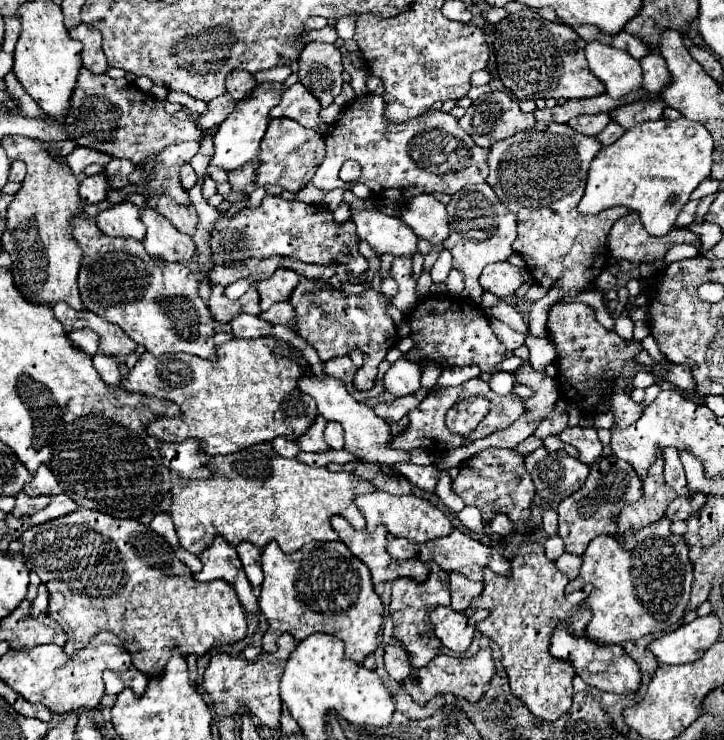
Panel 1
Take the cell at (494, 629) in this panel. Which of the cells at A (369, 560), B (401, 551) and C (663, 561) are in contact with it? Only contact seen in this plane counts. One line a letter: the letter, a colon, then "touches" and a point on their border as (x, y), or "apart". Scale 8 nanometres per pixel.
A: apart
B: touches (496, 572)
C: touches (585, 597)

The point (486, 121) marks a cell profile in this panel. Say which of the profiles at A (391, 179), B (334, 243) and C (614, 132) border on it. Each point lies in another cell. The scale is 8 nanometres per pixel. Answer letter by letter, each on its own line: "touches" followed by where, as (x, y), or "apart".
A: touches (471, 137)
B: apart
C: apart

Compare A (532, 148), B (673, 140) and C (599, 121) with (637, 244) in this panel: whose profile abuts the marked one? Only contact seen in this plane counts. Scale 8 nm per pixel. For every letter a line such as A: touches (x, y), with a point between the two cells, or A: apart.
A: touches (609, 233)
B: touches (645, 228)
C: apart

